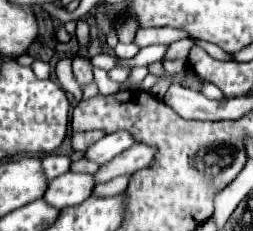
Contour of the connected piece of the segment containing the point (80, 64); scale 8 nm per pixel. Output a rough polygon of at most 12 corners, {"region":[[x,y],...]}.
{"region":[[76,55],[74,77],[80,85],[92,81],[88,57]]}

